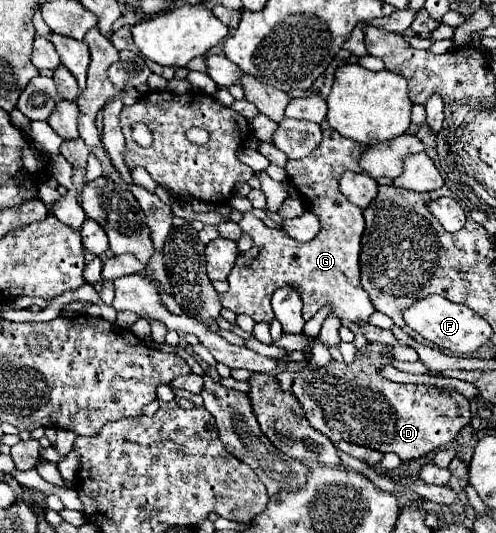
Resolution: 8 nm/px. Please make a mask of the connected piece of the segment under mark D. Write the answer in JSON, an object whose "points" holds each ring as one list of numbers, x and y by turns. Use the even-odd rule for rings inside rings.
{"points":[[369,342,367,344,367,358,355,358,353,364,345,362,331,362,323,370,301,370,295,374,295,382,291,392,295,398,303,404,305,416,309,424,325,434,331,442,351,442,359,446,369,446,373,450,379,450,381,454,393,452,401,458,401,462,417,460,435,448,447,446,459,430,469,424,471,410,469,410,469,398,461,394,439,394,433,386,409,386,409,384,395,384,379,376,379,368,385,366,381,356,391,356,385,344]]}

